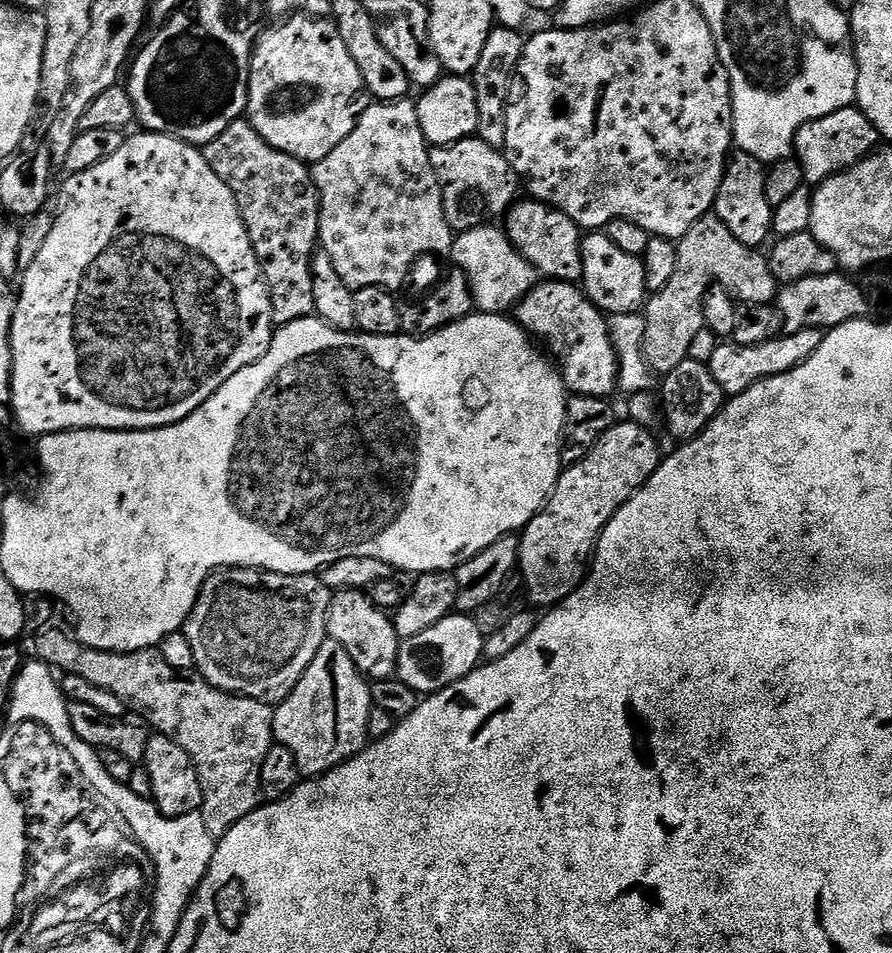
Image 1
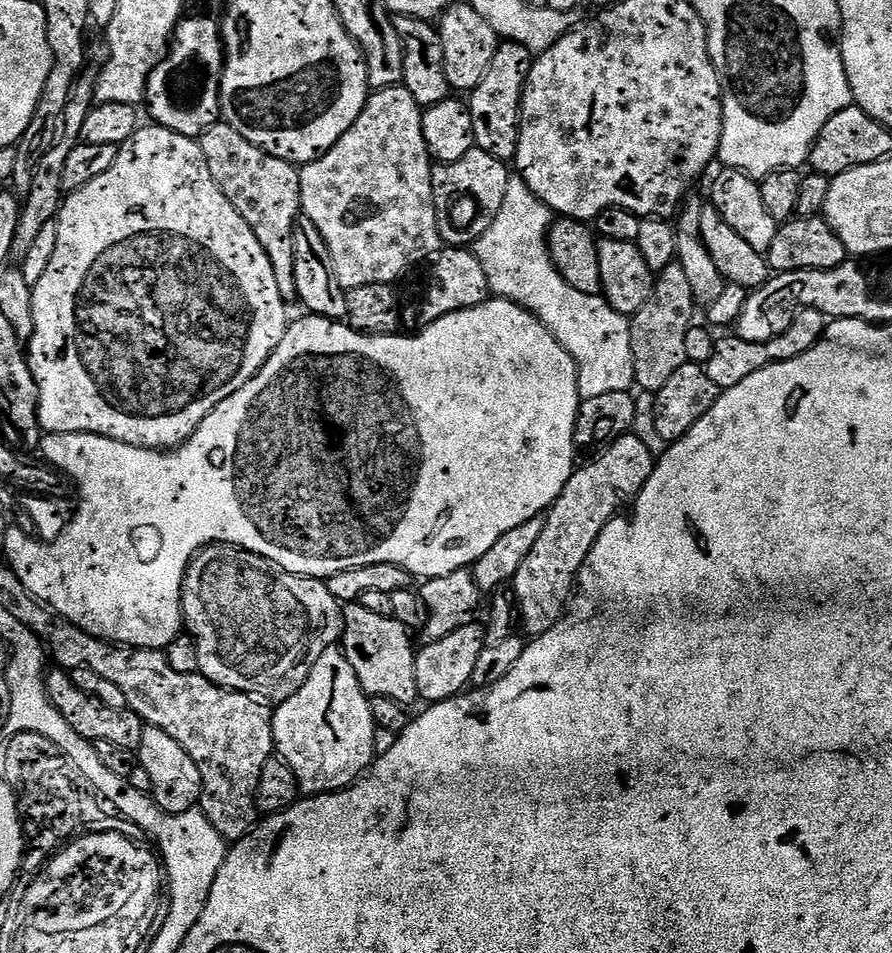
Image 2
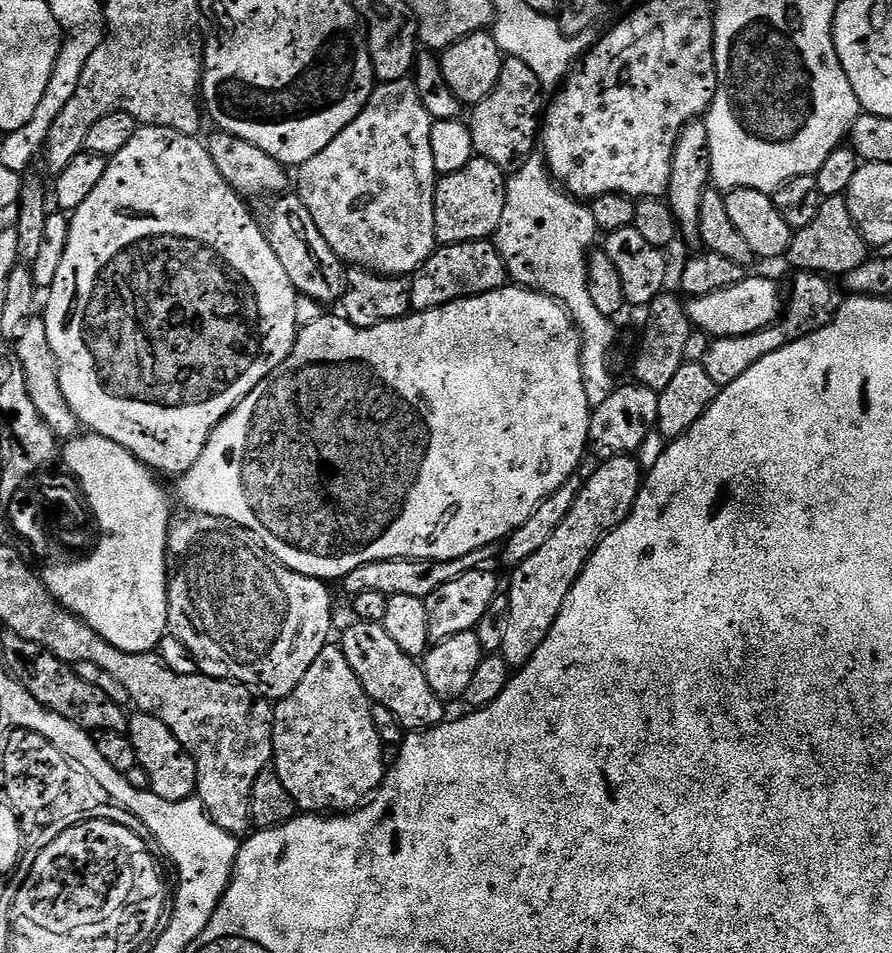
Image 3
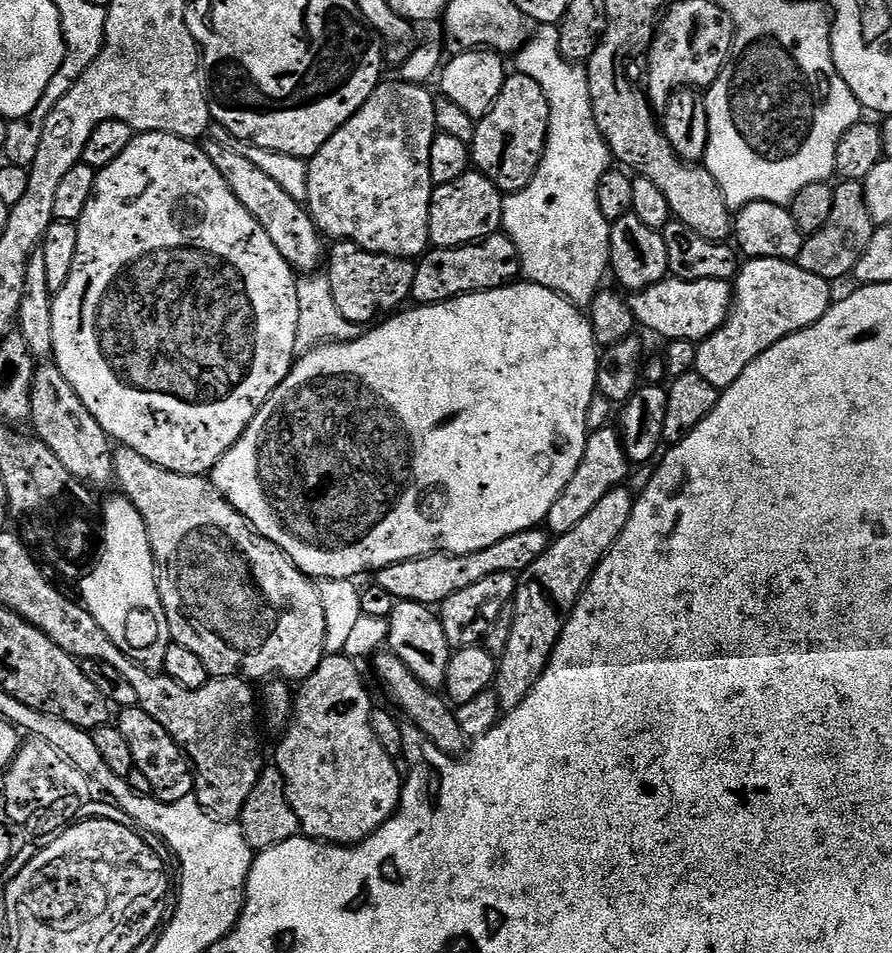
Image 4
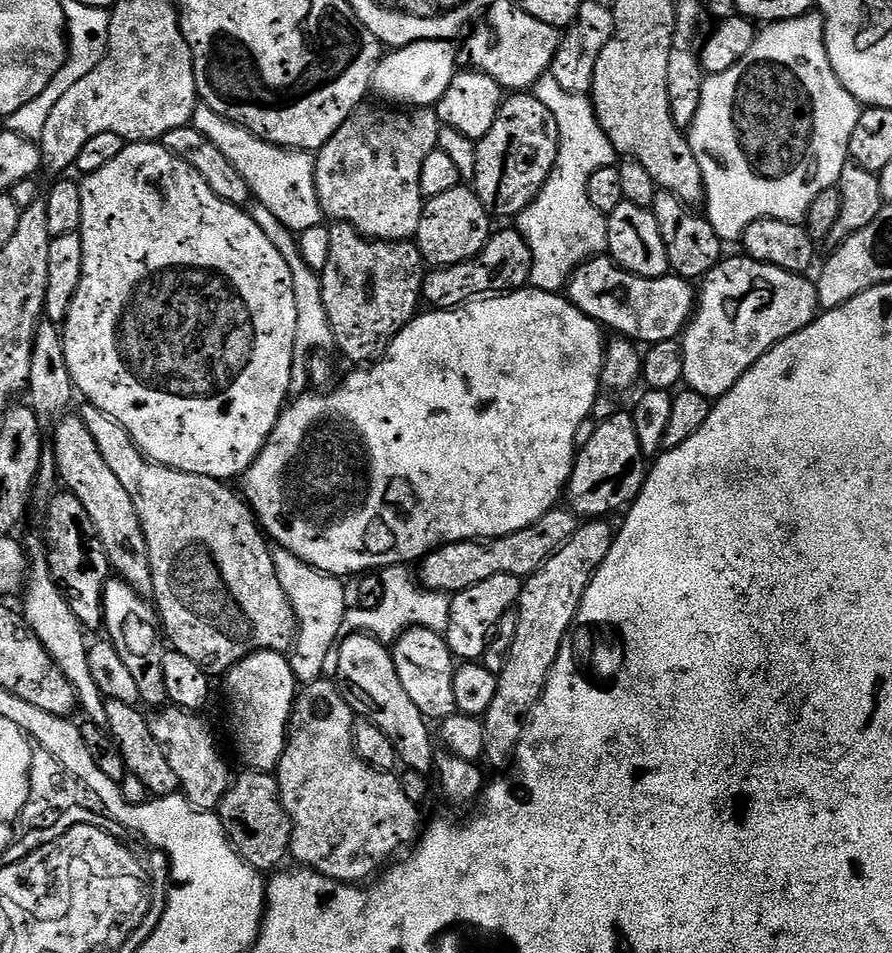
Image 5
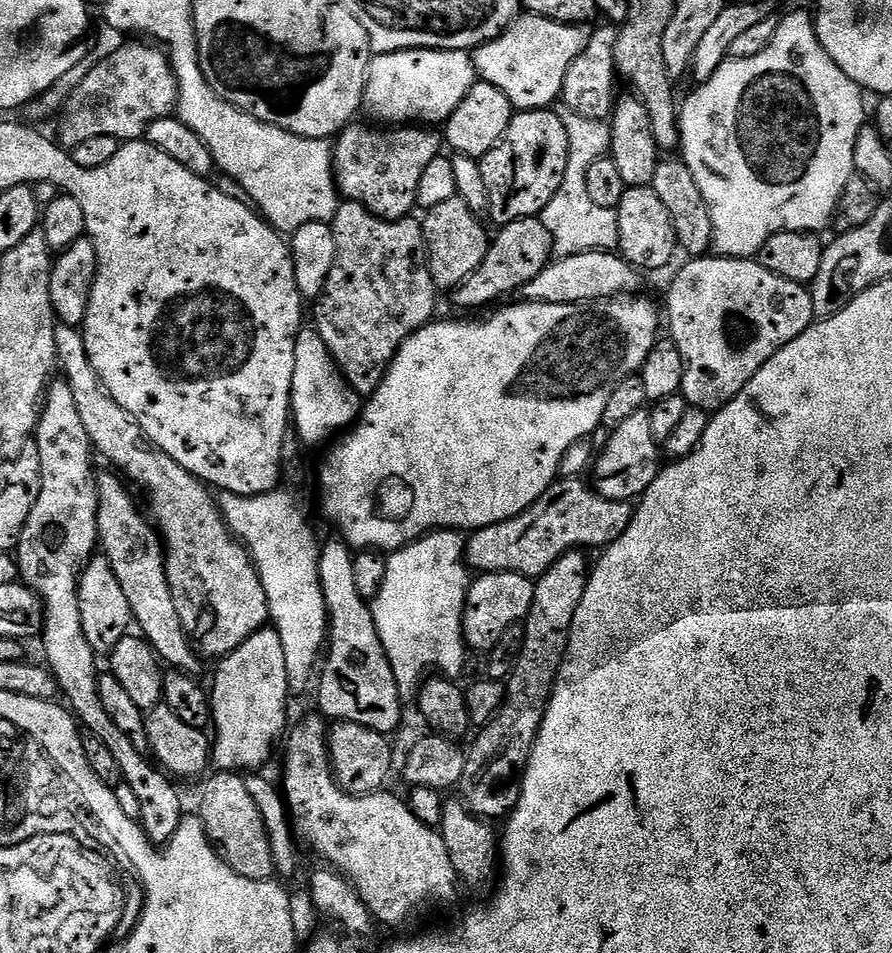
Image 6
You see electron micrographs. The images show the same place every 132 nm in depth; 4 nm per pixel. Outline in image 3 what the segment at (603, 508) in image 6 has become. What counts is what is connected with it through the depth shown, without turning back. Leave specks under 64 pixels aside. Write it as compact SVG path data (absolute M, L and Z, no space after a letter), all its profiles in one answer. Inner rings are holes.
M491 547L480 548L476 552L466 554L457 560L383 560L370 562L366 566L358 566L349 576L344 577L342 587L349 592L349 597L366 594L367 591L377 591L386 597L398 594L410 594L426 598L438 590L438 586L446 586L446 582L454 582L454 578L462 578L462 574L473 572L475 568L487 565L491 558Z

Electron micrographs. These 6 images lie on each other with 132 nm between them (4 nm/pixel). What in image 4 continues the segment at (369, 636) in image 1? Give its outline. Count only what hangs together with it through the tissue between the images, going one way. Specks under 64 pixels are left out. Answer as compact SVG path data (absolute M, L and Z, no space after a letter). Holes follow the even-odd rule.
M380 650L371 657L370 663L373 670L380 675L380 684L384 687L385 694L412 719L411 723L419 728L426 738L430 738L430 742L434 742L434 746L438 746L440 752L459 758L469 751L469 741L462 726L458 726L455 711L446 703L445 697L439 691L418 682L418 678L410 674L410 666L406 666L402 658L398 658L390 650Z

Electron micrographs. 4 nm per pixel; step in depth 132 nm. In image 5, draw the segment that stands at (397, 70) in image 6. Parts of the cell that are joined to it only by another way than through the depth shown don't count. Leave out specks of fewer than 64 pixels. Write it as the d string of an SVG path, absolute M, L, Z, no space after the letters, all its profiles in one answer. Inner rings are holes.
M423 40L389 51L374 70L371 91L396 106L432 108L457 74L456 46L451 40Z

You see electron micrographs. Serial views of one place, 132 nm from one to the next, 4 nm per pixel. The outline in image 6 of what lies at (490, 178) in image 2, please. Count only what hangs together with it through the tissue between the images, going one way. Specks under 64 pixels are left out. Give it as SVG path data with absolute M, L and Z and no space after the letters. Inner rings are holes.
M456 195L450 202L441 202L439 206L427 209L423 217L424 247L428 254L428 269L432 275L434 286L438 290L454 290L478 266L482 266L482 258L486 258L490 243L490 232L480 225L481 217L462 202Z

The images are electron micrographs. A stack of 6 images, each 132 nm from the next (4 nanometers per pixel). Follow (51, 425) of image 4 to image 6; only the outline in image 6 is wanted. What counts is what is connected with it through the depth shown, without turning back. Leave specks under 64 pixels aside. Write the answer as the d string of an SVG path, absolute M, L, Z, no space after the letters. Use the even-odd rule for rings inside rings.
M101 471L98 476L98 544L103 555L108 557L110 566L114 566L118 586L122 586L122 594L126 594L135 627L141 628L137 629L165 665L181 668L184 672L199 673L201 657L178 618L178 606L174 606L164 565L164 545L161 537L150 523L149 517L147 520L140 513L135 498L128 493L129 485L115 471L107 471Z

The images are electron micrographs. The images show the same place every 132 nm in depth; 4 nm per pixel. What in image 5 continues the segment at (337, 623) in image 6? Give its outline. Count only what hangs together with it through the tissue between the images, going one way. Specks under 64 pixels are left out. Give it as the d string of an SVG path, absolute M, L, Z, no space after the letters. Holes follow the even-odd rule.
M366 632L348 635L339 641L338 651L334 656L336 672L341 680L339 683L346 689L347 695L354 701L357 709L369 708L372 711L369 712L370 719L392 737L401 761L416 760L415 771L431 773L434 768L434 747L432 748L432 740L428 737L430 724L418 710L418 706L410 702L410 694L402 690L400 675L389 645Z

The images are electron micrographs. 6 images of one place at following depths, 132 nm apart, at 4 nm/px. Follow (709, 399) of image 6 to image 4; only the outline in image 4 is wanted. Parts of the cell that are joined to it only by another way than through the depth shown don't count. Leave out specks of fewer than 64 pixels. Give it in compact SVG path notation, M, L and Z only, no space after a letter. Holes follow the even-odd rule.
M762 258L741 263L731 287L732 307L728 309L728 317L725 318L724 325L695 345L694 370L710 386L718 390L729 388L734 382L738 382L742 370L746 370L746 366L750 366L750 362L757 360L763 352L770 350L770 346L782 342L795 332L801 332L803 328L808 328L811 324L816 324L834 303L833 285L829 281L818 278L818 274L810 274L802 270L791 260Z

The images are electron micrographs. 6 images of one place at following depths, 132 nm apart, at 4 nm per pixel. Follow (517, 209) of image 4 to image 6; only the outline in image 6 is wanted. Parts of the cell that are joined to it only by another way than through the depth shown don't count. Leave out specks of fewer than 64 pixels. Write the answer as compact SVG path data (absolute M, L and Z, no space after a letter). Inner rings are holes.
M561 107L559 114L568 135L568 165L562 178L562 186L558 186L558 194L550 198L550 202L538 217L546 226L546 230L550 230L552 255L559 258L583 252L619 249L616 209L596 205L586 191L586 170L594 166L594 162L609 155L612 147L612 129L603 120L591 120L582 114L574 114L566 107Z

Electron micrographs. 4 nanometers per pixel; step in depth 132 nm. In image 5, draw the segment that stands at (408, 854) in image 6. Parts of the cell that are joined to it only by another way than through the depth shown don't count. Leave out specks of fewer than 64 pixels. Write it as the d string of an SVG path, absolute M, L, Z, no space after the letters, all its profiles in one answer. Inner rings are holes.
M321 678L309 683L297 695L296 703L292 705L288 743L284 745L284 753L274 775L280 784L282 802L292 819L291 859L300 863L297 865L323 873L333 882L356 886L371 881L403 844L411 845L421 835L421 809L406 798L399 775L371 768L356 753L354 708L349 697L333 684L327 678Z

